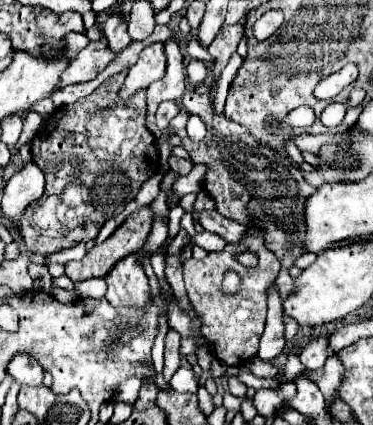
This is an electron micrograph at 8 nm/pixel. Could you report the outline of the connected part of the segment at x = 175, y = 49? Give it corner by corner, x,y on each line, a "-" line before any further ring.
170,39
164,43
164,53
166,53
166,75
160,79
160,81
154,81
154,85
150,85
146,89
146,97
148,97
148,129
160,137
160,131
154,123
154,113
156,113
156,107
170,99
170,101
180,101
182,93
186,91
186,71
184,71
184,57
180,53
180,47
178,47
178,41
176,39

